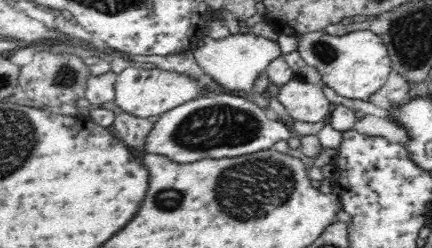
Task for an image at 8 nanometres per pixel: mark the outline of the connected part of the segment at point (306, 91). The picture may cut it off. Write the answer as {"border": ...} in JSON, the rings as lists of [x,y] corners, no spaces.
{"border":[[[299,78],[281,86],[276,98],[285,106],[293,120],[308,123],[326,121],[334,108],[317,84]]]}

